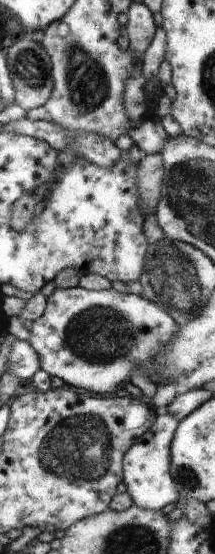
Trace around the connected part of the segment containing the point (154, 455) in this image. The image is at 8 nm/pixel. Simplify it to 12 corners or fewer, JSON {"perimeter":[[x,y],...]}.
{"perimeter":[[161,411],[125,458],[133,505],[180,505],[172,441],[180,422]]}

